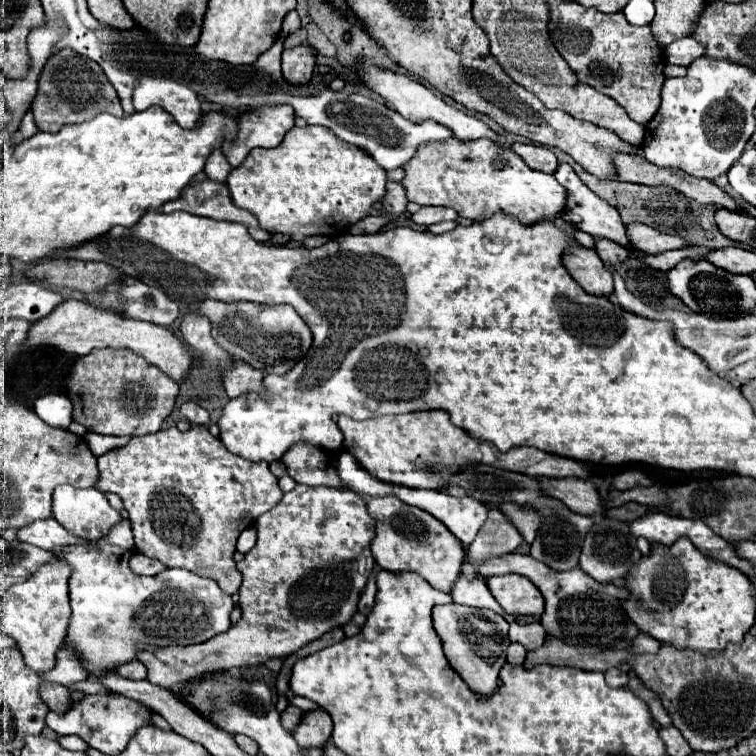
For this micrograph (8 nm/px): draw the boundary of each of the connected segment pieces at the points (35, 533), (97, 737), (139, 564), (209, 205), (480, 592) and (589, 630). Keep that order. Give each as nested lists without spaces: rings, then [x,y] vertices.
[[[53,517],[43,519],[43,521],[35,521],[23,529],[17,531],[19,541],[31,543],[35,547],[41,549],[49,549],[49,551],[59,551],[65,545],[88,544],[94,543],[79,537],[75,537],[71,531],[67,531],[61,523],[57,523]]]
[[[113,693],[85,695],[81,701],[75,701],[67,713],[47,715],[47,727],[51,727],[57,735],[77,735],[89,747],[105,755],[119,755],[143,725],[151,725],[151,709],[143,703]]]
[[[135,553],[135,555],[131,557],[129,565],[131,565],[131,569],[133,569],[137,575],[157,575],[157,573],[161,573],[161,571],[167,569],[163,563],[155,561],[155,559],[149,559],[149,557],[141,555],[141,553]]]
[[[211,179],[203,181],[203,193],[205,199],[199,207],[189,207],[183,199],[175,199],[163,205],[165,213],[175,213],[175,211],[187,211],[193,215],[203,215],[203,217],[211,217],[211,219],[219,219],[219,221],[237,221],[249,227],[249,233],[255,241],[269,241],[273,237],[271,231],[265,231],[259,227],[259,221],[251,215],[251,211],[241,209],[237,205],[233,205],[229,189],[225,183],[217,183]]]
[[[461,573],[455,579],[455,585],[451,587],[451,597],[455,603],[461,603],[461,605],[487,607],[487,609],[493,609],[497,613],[503,613],[503,609],[499,609],[499,603],[495,601],[491,591],[487,589],[487,583],[481,575],[469,579],[467,575]]]
[[[507,553],[503,557],[487,559],[477,571],[483,577],[519,573],[531,579],[545,599],[545,611],[541,615],[541,625],[545,631],[583,653],[599,653],[601,649],[629,649],[629,641],[639,633],[619,603],[621,599],[627,599],[627,589],[611,583],[597,583],[579,567],[569,571],[553,571],[551,567],[535,561],[531,555]]]

